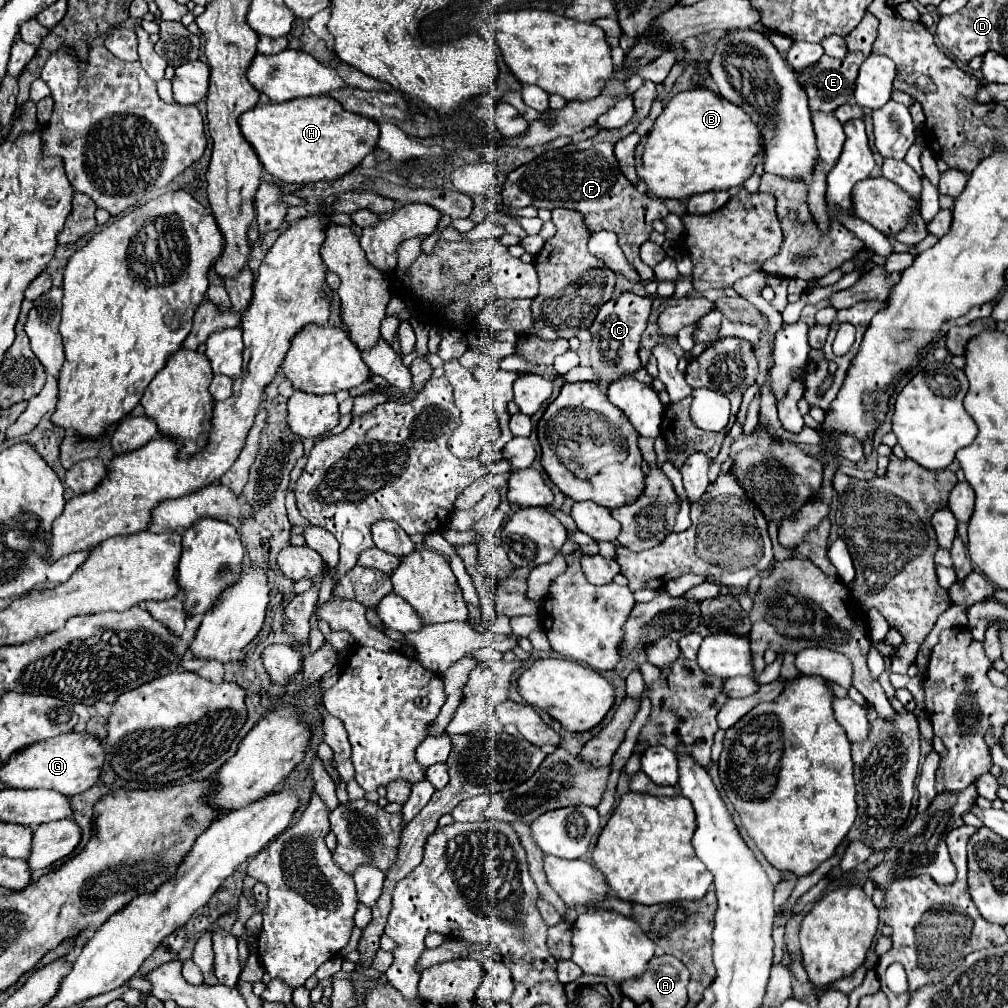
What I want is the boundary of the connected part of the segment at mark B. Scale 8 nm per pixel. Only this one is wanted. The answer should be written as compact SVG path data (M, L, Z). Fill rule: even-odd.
M694 88L670 98L664 112L656 118L652 132L646 138L642 152L640 180L652 196L688 200L690 214L710 214L722 208L730 194L702 194L710 190L740 188L754 174L754 168L764 162L760 130L750 116L736 104L724 100L708 88ZM696 194L696 196L694 196Z

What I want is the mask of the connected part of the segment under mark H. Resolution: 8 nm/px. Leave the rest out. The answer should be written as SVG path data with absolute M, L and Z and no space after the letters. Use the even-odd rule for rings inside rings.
M314 96L314 98L296 98L280 104L264 104L264 106L254 106L252 110L244 112L238 118L242 136L248 140L248 144L254 148L258 160L262 162L264 170L278 178L280 182L290 182L290 184L310 184L310 182L320 182L320 180L336 180L350 170L354 170L366 154L370 154L376 146L378 140L378 126L376 122L356 116L348 110L344 110L334 98L330 96Z

